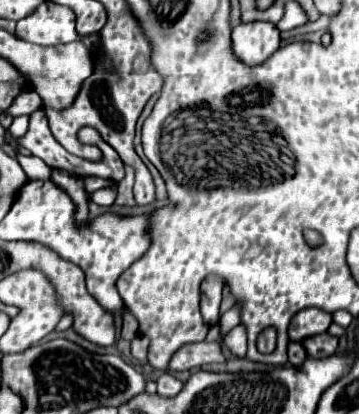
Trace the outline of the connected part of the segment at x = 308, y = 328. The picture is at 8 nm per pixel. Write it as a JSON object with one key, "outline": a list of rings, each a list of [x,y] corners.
{"outline":[[[302,309],[290,323],[288,335],[292,341],[304,341],[306,337],[326,333],[332,325],[332,315],[322,309]]]}

